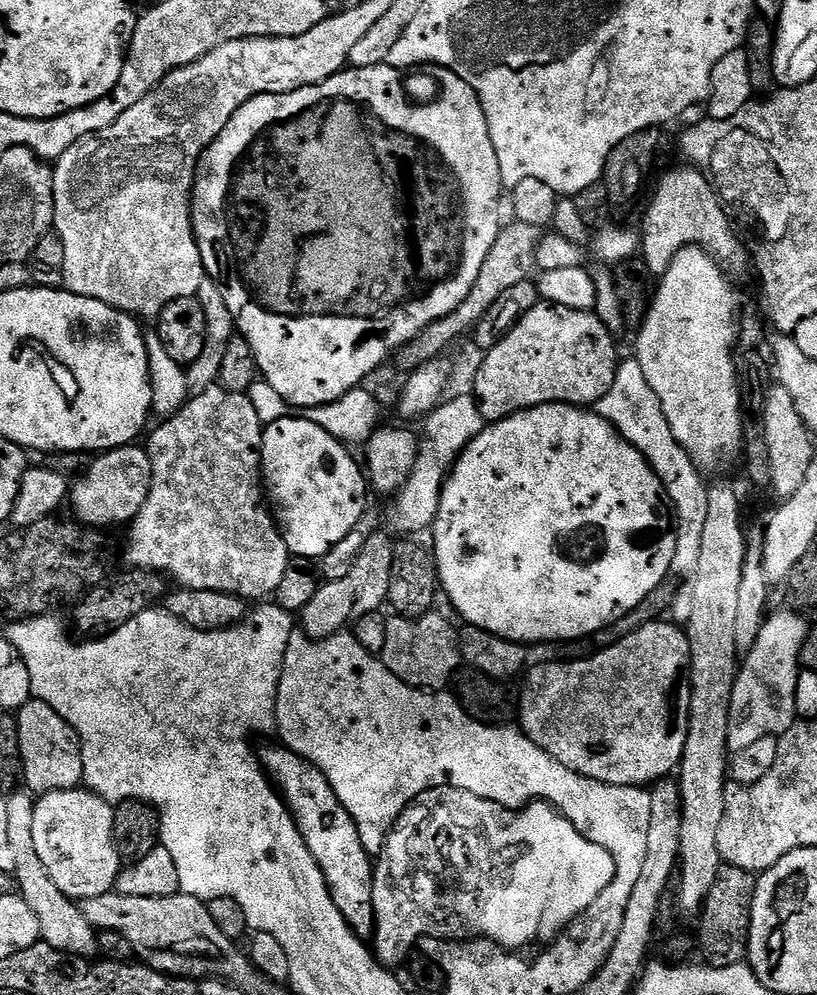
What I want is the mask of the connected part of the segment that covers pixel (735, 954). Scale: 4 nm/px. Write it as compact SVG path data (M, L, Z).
M724 864L718 870L718 878L714 878L714 886L710 886L710 894L704 900L704 907L702 909L702 917L704 916L704 921L700 924L700 940L698 936L698 948L705 952L708 957L706 957L707 963L713 968L725 968L726 966L734 966L735 964L745 963L746 957L748 955L748 927L750 926L750 918L752 917L752 903L754 902L754 890L756 889L757 877L751 872L742 870L741 868L735 868L729 864Z

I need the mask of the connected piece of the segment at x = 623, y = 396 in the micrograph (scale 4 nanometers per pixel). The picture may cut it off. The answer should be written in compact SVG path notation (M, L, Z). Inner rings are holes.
M628 358L628 361L621 363L616 370L616 377L614 378L614 386L610 386L610 390L602 397L602 399L594 405L595 411L600 413L601 418L603 420L609 420L614 427L616 427L620 436L626 442L630 442L634 447L636 447L639 452L646 458L646 462L653 468L654 471L658 474L658 478L662 482L662 486L666 490L666 494L668 495L669 500L672 501L672 510L674 513L675 523L678 525L676 530L676 549L674 550L674 562L672 563L672 572L675 575L685 576L685 578L691 578L695 576L696 571L698 570L698 558L702 554L702 529L706 527L706 506L708 505L708 489L709 485L707 483L704 484L704 480L702 477L701 469L696 467L695 462L690 458L690 454L686 454L686 450L681 444L676 441L674 438L674 434L670 430L670 422L666 422L666 414L662 414L662 402L658 402L658 394L654 394L654 390L650 390L650 382L646 382L646 374L642 374L642 366L635 358Z

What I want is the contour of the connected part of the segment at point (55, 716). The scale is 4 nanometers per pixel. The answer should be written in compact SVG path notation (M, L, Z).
M32 698L15 713L18 722L18 742L22 761L22 780L27 791L33 794L45 792L70 792L84 784L84 767L80 737L70 725L46 702Z

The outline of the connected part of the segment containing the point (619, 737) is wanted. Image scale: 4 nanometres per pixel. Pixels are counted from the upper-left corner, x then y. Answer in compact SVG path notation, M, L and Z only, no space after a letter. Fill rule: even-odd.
M657 622L612 643L616 644L602 649L589 660L533 667L527 673L524 693L521 691L518 696L518 724L530 742L542 746L550 758L562 762L571 772L610 786L651 786L679 769L686 750L692 693L690 642L677 625Z

